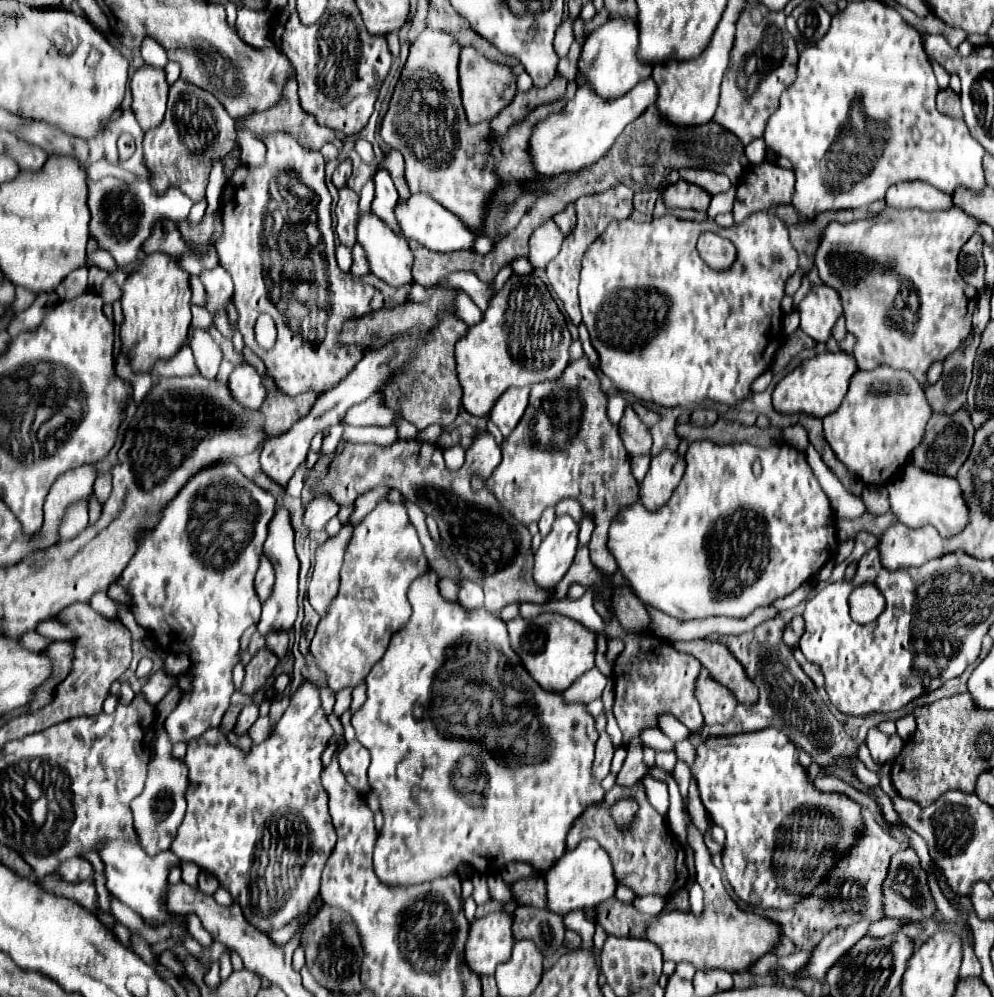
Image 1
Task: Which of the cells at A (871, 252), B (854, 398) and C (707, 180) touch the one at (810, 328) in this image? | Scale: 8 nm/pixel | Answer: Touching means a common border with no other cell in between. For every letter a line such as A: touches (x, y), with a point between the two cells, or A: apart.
A: touches (837, 294)
B: apart
C: apart

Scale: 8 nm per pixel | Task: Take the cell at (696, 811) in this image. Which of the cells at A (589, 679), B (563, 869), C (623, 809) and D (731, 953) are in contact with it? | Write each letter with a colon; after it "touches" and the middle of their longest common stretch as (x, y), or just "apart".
A: apart
B: apart
C: apart
D: touches (696, 827)

